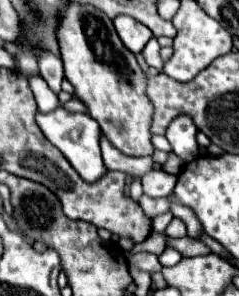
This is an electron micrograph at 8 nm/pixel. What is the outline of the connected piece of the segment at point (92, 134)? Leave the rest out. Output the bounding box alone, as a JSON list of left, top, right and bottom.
[37,107,107,183]

